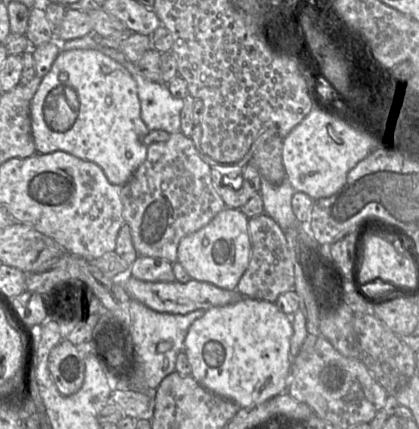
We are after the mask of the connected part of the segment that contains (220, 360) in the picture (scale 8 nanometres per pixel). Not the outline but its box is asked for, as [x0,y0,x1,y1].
[184,298,293,408]

